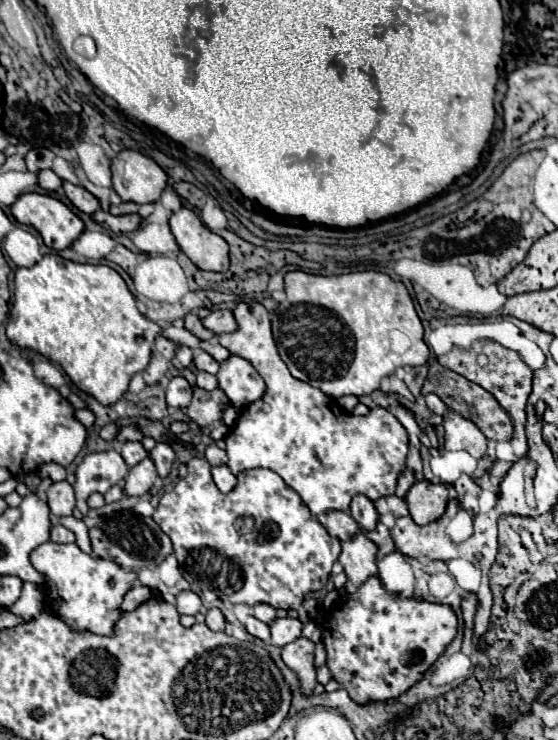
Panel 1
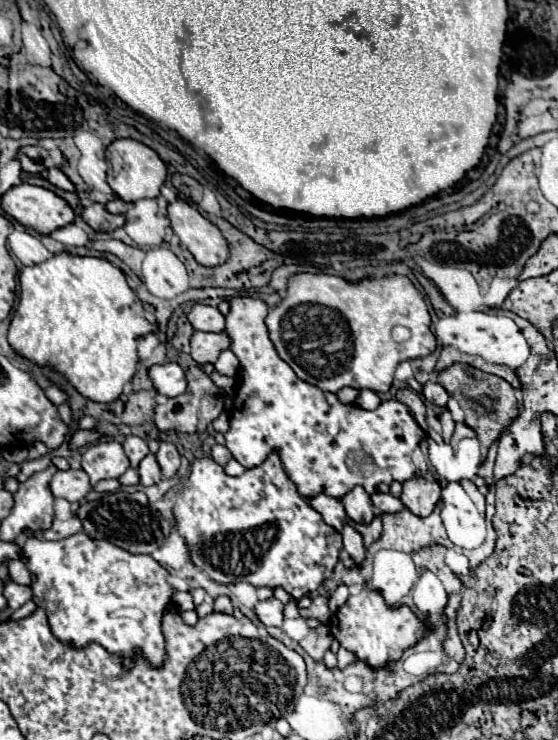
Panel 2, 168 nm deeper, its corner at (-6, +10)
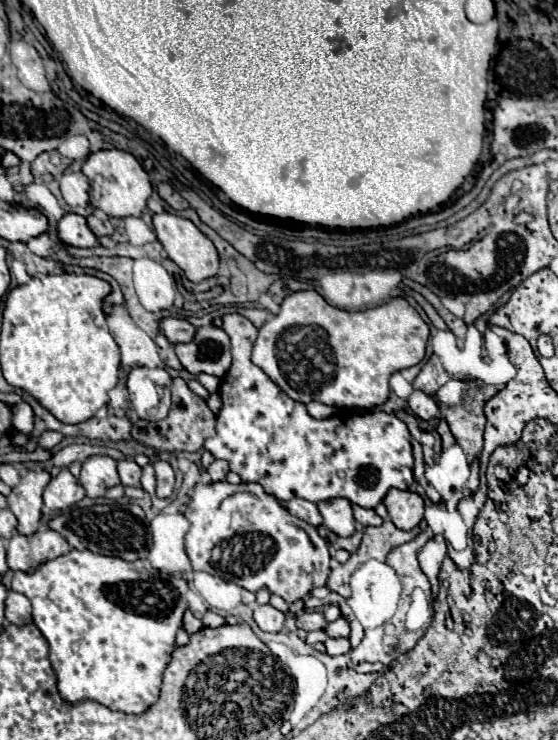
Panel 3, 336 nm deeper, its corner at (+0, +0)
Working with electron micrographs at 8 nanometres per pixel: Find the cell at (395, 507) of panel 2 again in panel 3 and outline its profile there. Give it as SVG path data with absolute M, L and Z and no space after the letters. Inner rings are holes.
M353 506L353 516L361 526L381 526L381 516L375 510L365 510L361 506Z

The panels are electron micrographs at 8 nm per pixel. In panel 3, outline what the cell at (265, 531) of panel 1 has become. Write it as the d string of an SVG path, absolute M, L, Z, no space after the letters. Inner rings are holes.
M197 484L185 508L185 518L191 522L185 534L185 550L193 570L223 578L249 592L267 588L287 604L327 582L331 570L327 544L323 540L315 544L305 530L307 526L293 524L295 518L261 484Z

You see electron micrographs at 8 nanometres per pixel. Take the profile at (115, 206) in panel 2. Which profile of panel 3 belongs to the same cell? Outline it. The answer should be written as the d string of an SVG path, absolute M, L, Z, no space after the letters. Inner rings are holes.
M91 214L89 218L87 218L87 224L89 224L89 228L97 234L97 236L111 236L113 232L115 232L115 226L111 224L111 220L101 220L99 216L95 216L95 214Z

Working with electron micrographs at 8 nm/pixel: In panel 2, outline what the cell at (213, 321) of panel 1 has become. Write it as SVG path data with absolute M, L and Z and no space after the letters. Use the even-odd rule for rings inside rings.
M195 304L187 314L187 320L195 330L203 332L221 332L225 328L225 316L217 308L205 304Z

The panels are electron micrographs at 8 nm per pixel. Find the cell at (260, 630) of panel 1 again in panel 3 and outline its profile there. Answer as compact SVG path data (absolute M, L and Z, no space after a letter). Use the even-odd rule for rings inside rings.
M255 604L253 618L263 632L279 632L283 628L283 622L285 622L285 614L275 610L271 604L265 604L265 606Z

